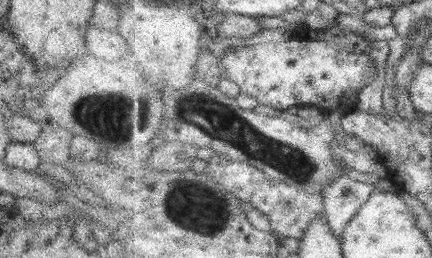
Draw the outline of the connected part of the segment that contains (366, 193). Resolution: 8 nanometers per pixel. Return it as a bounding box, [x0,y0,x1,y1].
[323,171,376,240]

